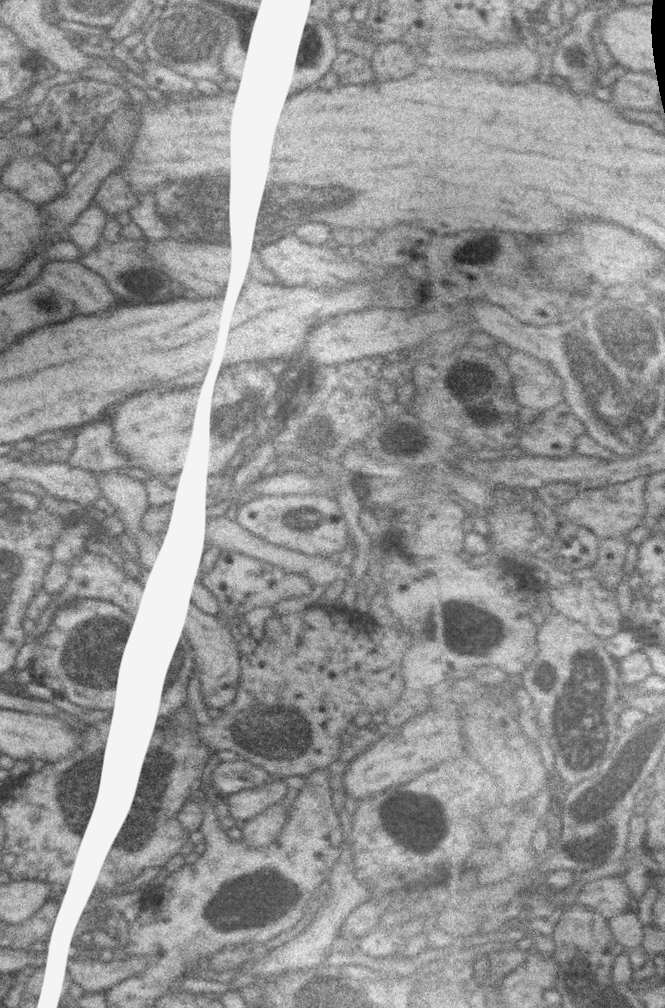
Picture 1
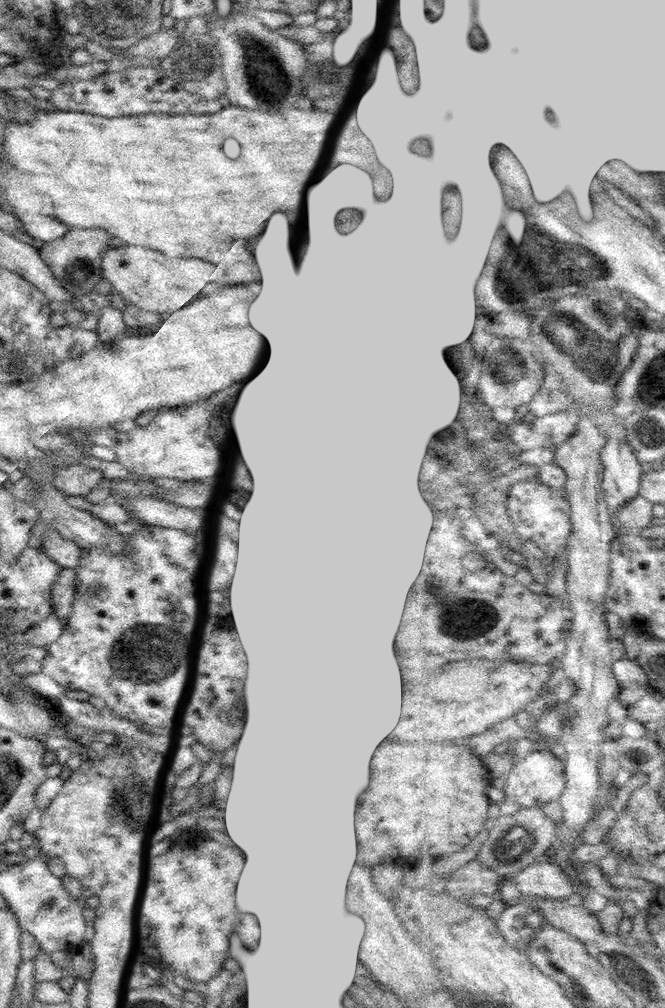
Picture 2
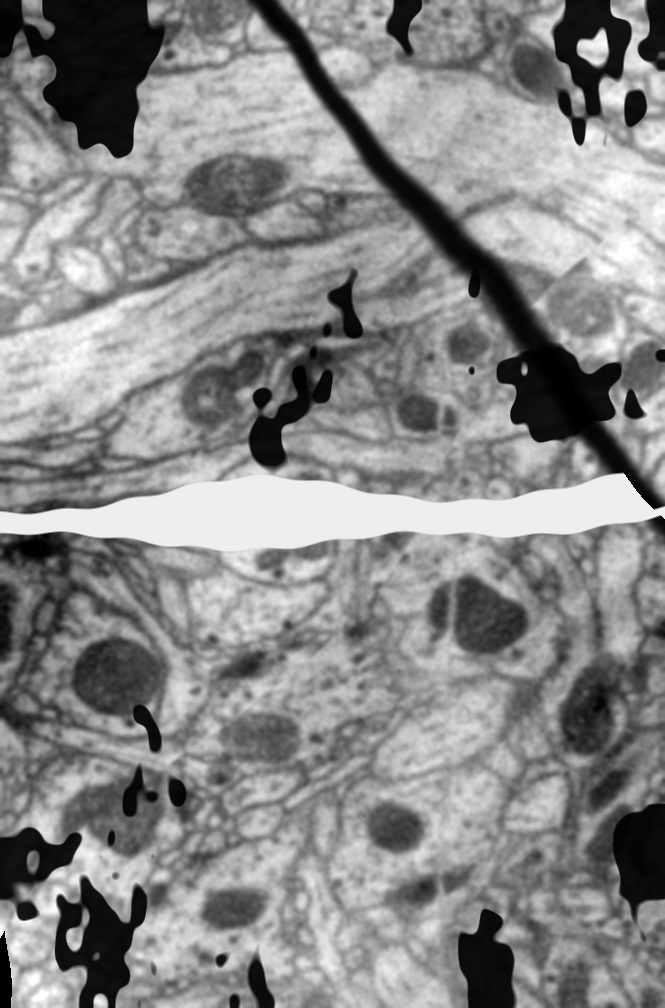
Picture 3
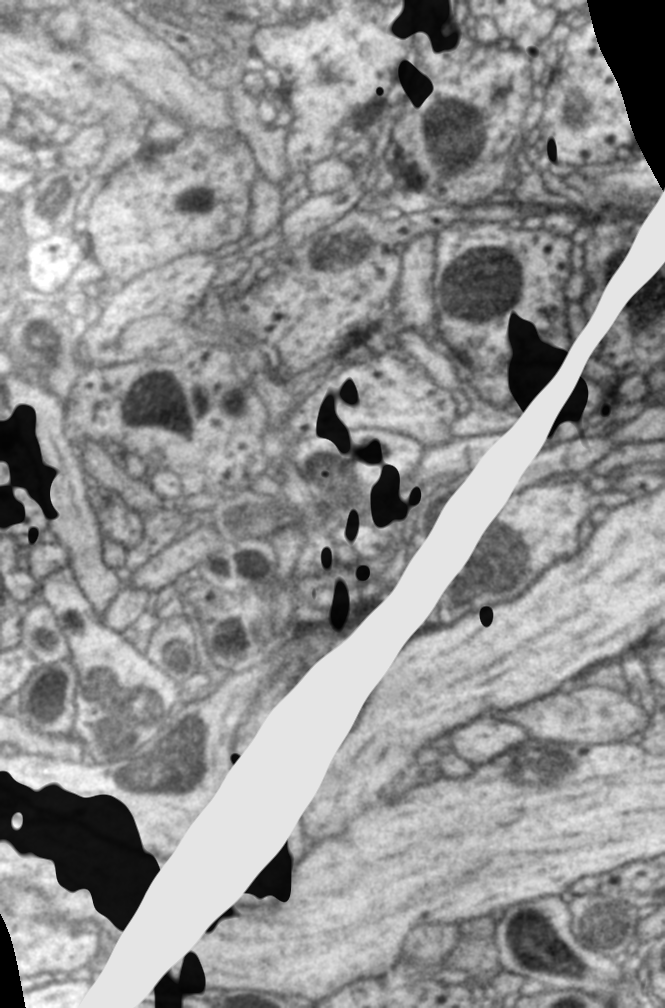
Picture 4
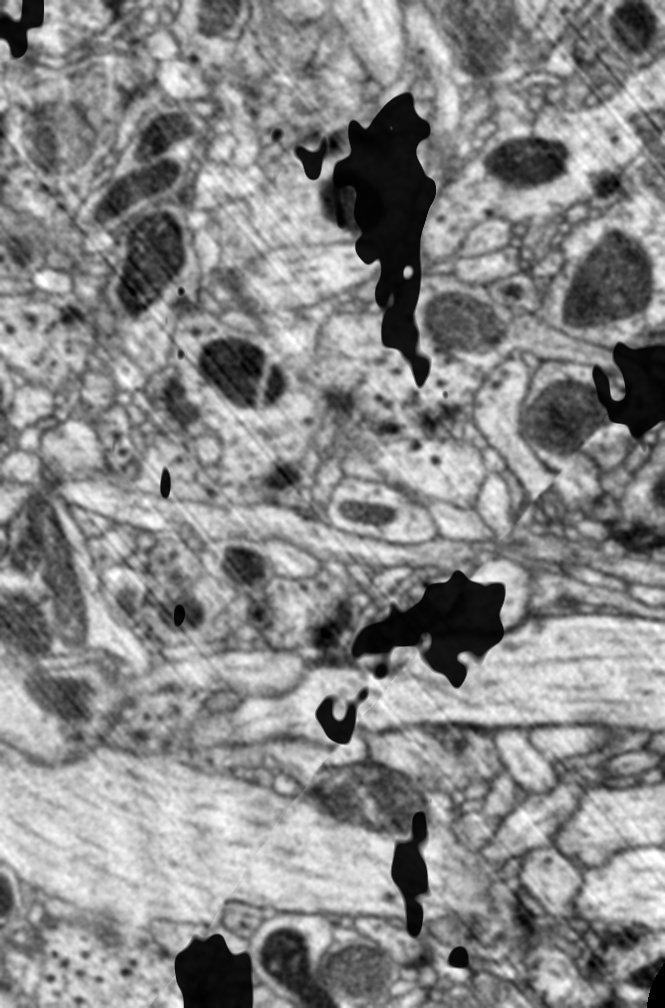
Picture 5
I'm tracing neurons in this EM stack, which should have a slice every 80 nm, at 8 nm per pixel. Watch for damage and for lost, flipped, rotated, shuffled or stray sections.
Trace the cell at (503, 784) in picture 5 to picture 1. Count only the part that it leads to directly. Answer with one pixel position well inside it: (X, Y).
(88, 231)

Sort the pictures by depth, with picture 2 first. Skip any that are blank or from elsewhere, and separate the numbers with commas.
2, 4, 3, 5, 1

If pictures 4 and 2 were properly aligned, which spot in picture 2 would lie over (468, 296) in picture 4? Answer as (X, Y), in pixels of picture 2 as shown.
(165, 643)

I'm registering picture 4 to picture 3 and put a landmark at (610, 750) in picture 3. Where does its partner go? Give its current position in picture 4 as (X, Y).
(11, 322)

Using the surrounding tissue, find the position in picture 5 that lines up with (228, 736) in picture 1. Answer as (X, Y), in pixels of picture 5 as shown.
(506, 329)

